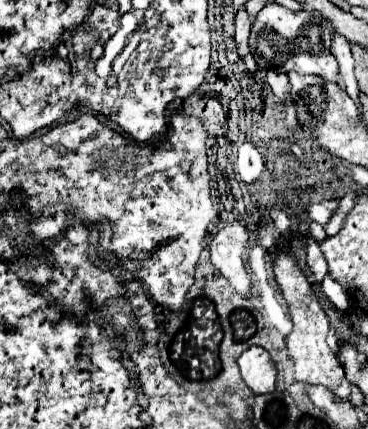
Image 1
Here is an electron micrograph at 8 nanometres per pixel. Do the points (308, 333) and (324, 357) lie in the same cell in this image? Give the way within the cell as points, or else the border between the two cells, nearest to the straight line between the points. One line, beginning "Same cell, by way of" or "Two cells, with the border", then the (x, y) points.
Same cell, by way of (321, 360)

